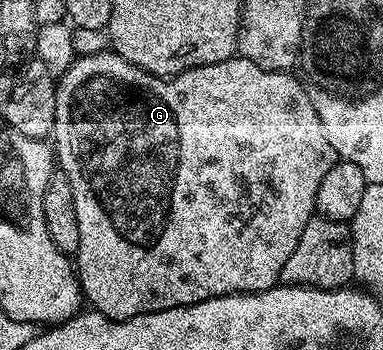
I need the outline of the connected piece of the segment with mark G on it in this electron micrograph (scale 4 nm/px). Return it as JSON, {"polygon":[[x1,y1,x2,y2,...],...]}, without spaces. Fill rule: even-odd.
{"polygon":[[113,50,78,57,71,61,69,67,62,69,55,85,53,156,58,167,69,178,69,186,73,186,77,230,81,230,77,275,86,303,94,311,111,320,128,320,141,314,196,304,218,296,258,294,280,283,279,275,281,270,285,270,285,262,289,262,289,254,293,254,293,250,297,250,297,242,301,242,301,230,305,230,307,223,316,215,317,186,337,163,333,146,329,146,329,138,325,138,325,130,321,130,321,118,317,118,313,102,309,102,304,81,298,75,291,75,295,74,265,70,236,54,225,62,197,66,164,78,133,66,133,62,121,58]]}

